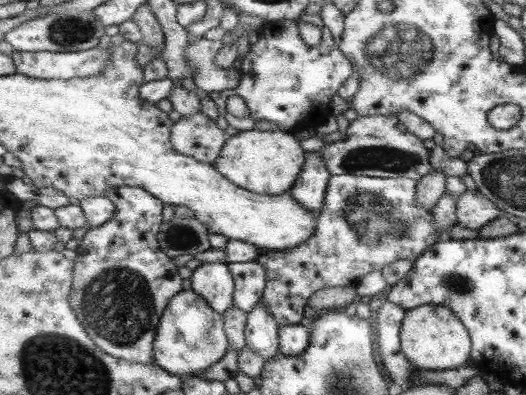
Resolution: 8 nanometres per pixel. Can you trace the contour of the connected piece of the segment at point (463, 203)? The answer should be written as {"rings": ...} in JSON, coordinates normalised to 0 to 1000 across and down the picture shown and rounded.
{"rings":[[[892,481],[869,504],[871,572],[911,585],[952,547],[952,527],[913,486]]]}

